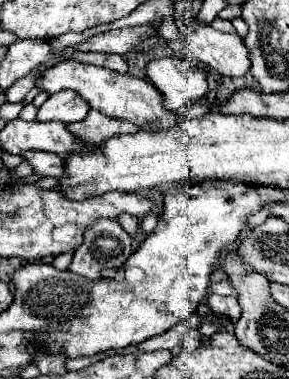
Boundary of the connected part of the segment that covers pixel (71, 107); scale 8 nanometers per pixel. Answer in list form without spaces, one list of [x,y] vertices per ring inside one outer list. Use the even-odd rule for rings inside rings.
[[[65,90],[49,96],[43,102],[37,120],[39,122],[59,120],[63,124],[71,124],[71,122],[81,122],[87,114],[89,114],[87,102],[79,94],[75,94],[75,90]]]

